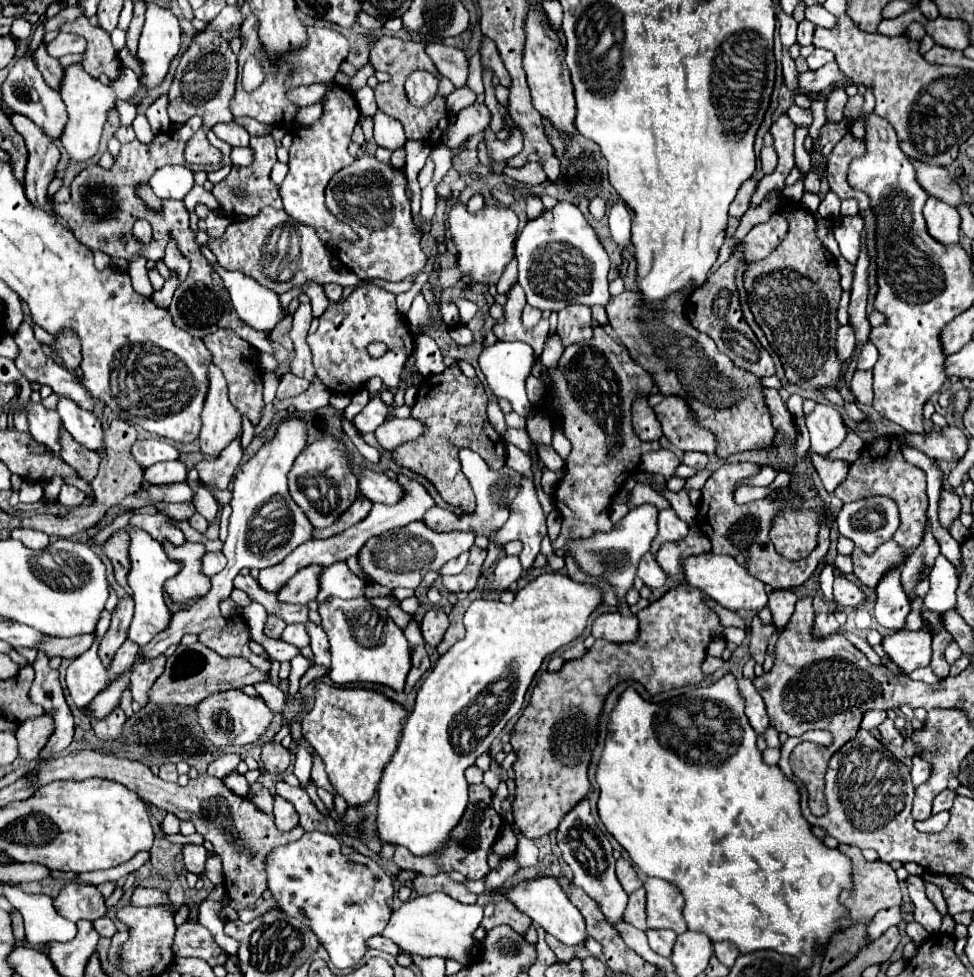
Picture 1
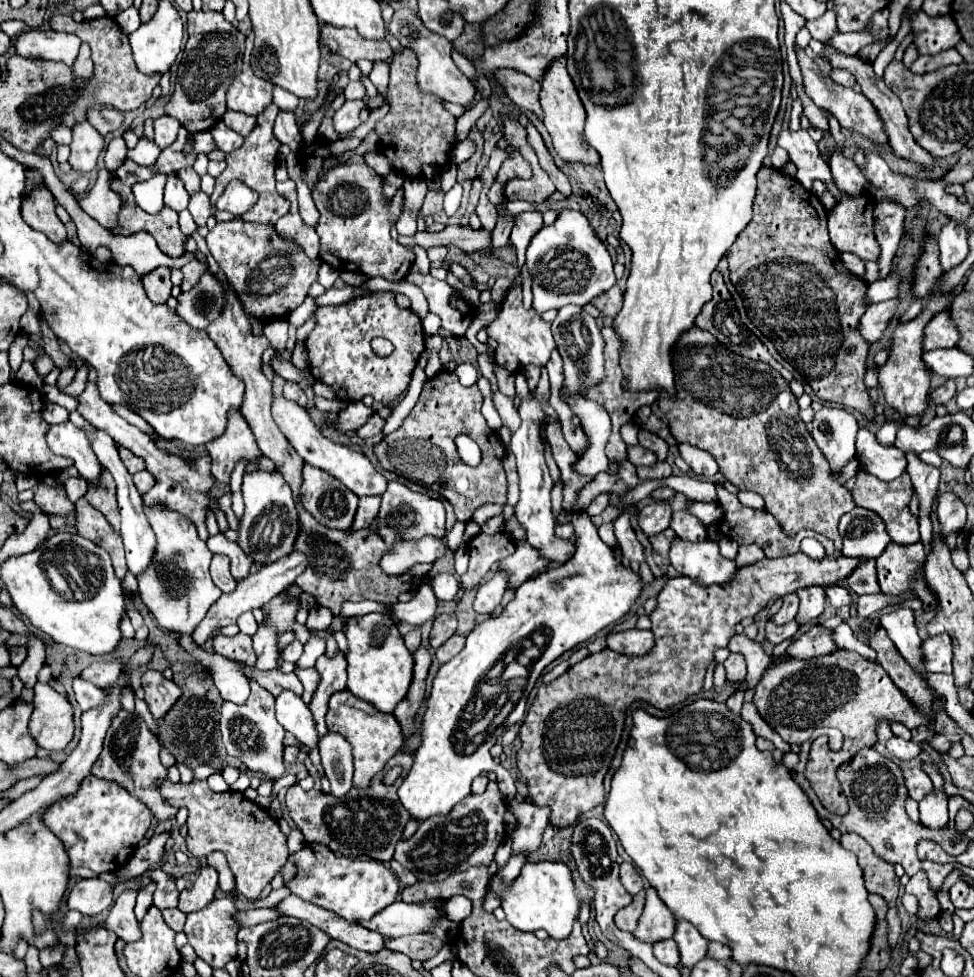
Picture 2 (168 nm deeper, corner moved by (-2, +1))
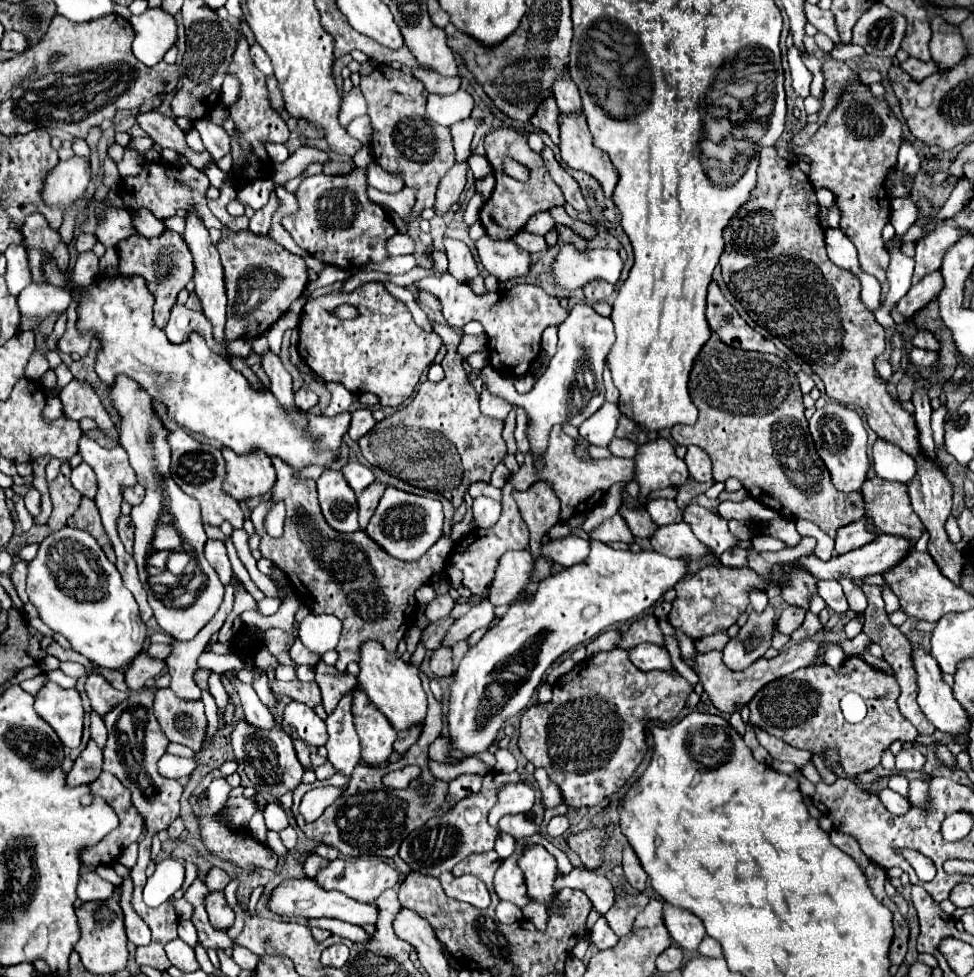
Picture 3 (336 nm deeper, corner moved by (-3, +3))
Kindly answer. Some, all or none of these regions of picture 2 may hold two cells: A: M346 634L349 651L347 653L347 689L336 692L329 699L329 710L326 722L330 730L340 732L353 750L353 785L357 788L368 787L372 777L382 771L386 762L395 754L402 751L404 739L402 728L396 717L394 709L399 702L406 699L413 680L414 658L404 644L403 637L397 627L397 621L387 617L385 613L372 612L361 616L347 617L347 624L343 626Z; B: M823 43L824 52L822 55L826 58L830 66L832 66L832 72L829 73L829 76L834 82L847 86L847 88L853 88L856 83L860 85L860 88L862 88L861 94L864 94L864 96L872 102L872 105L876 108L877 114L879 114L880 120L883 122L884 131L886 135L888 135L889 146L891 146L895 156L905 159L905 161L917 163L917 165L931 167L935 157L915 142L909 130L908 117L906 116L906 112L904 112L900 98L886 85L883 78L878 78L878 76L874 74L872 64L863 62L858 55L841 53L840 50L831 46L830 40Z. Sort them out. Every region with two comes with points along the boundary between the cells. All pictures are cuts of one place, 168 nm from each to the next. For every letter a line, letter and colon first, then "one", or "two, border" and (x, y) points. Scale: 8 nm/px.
A: two, border (346, 689), (367, 701), (378, 711), (392, 714)
B: two, border (832, 69), (843, 68), (848, 70), (857, 82)

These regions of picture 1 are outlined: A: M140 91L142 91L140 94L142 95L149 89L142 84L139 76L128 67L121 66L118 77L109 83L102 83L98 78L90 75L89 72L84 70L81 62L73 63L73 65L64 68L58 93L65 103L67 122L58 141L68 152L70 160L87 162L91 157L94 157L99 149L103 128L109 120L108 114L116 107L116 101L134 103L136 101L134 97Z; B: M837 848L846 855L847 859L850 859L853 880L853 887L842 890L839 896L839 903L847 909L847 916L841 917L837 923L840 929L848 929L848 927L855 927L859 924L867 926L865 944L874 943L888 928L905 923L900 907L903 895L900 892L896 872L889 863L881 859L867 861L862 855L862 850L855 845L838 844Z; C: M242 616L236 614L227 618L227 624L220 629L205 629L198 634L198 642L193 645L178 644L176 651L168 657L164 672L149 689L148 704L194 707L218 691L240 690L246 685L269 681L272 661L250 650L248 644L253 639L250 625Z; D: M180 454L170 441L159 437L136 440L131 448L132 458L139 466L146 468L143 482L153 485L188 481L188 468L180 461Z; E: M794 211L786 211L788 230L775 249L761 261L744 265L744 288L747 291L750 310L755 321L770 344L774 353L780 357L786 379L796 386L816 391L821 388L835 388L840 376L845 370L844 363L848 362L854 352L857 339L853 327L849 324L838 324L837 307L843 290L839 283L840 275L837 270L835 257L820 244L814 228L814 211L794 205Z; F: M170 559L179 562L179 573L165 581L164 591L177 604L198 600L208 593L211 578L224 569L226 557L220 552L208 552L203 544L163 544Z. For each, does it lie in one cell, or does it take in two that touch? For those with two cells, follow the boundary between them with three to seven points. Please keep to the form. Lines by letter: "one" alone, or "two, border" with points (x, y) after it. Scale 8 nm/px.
A: one
B: two, border (899, 906), (890, 906), (879, 911), (871, 919), (868, 926)
C: two, border (198, 642), (202, 642), (222, 656), (242, 656), (259, 670), (267, 672)
D: two, border (178, 459), (161, 460), (146, 468)
E: two, border (839, 324), (834, 333), (834, 347), (836, 357), (843, 363)
F: two, border (206, 551), (200, 558), (200, 570), (210, 578)

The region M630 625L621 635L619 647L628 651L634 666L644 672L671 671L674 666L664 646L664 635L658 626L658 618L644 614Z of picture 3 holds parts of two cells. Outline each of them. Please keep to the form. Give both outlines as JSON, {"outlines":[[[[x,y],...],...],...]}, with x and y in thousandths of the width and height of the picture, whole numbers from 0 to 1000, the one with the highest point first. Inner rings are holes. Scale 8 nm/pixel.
{"outlines":[[[[661,628],[652,634],[638,650],[636,662],[645,666],[654,659],[667,658],[682,661],[682,650],[676,641],[676,633],[669,628]]],[[[657,658],[645,665],[645,669],[651,682],[661,688],[689,687],[692,683],[685,663],[676,659]]]]}

